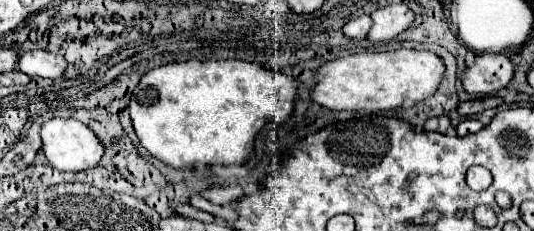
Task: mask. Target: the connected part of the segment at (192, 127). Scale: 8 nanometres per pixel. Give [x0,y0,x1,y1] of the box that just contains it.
[131,61,297,169]

